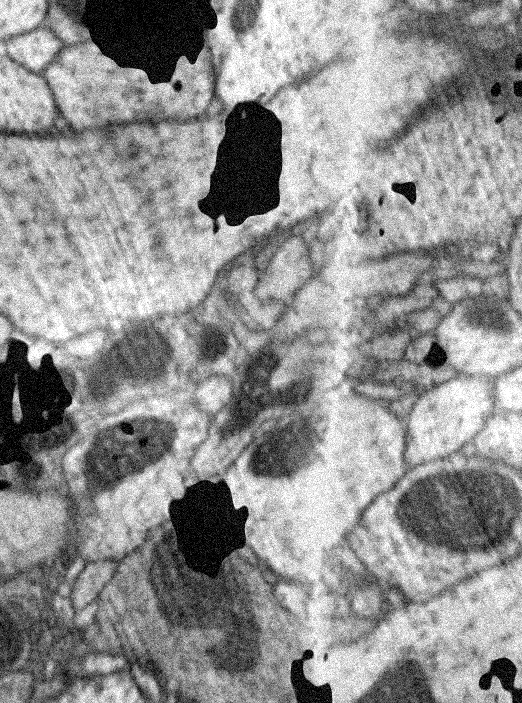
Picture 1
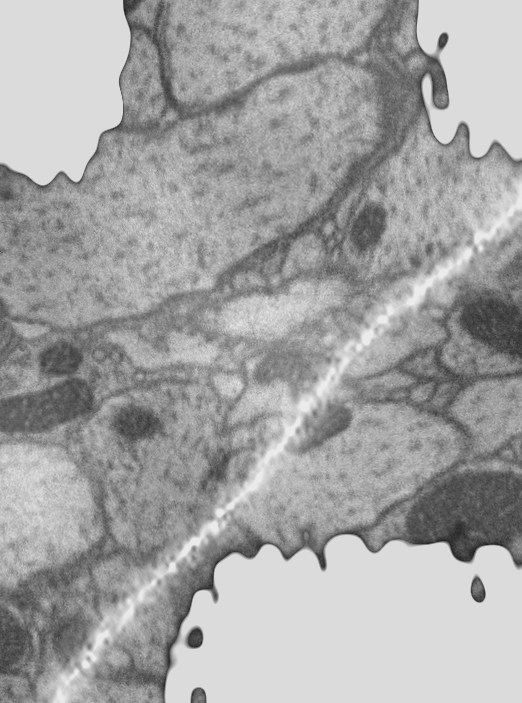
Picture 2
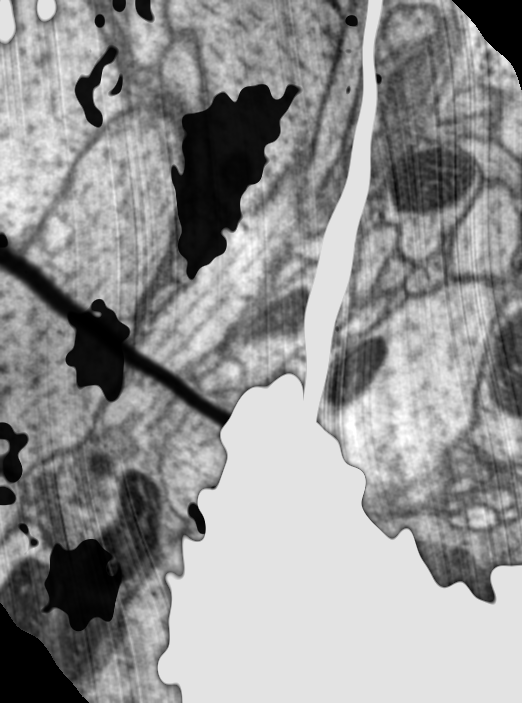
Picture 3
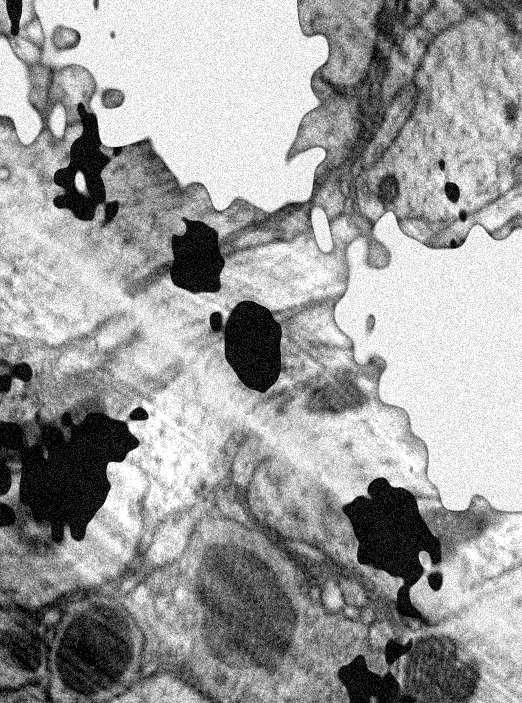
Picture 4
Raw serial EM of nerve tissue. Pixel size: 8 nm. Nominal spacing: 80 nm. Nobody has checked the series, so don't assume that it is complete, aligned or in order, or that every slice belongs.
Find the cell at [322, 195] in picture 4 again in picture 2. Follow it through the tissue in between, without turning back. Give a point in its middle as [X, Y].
[306, 253]

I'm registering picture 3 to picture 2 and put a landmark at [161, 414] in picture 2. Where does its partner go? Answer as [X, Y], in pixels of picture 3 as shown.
[201, 438]

